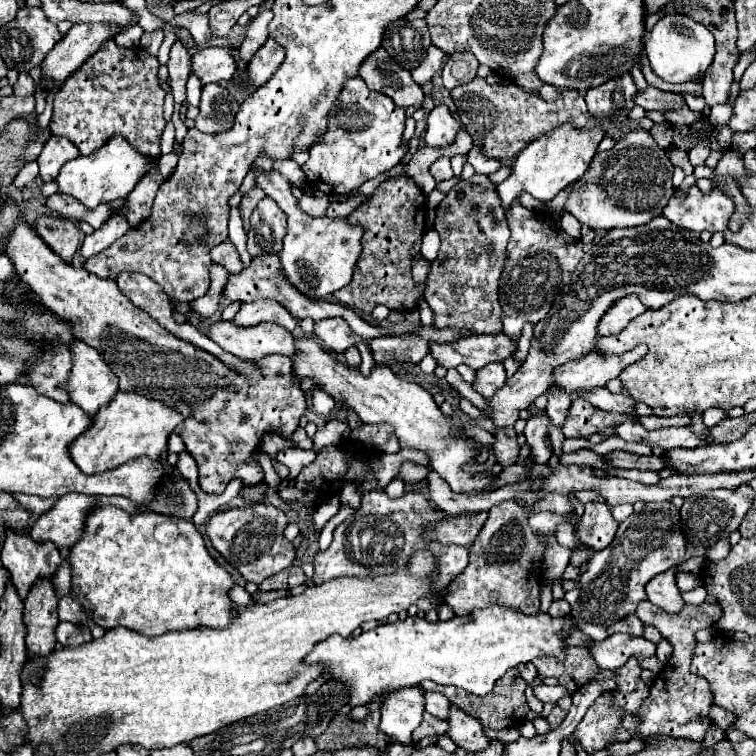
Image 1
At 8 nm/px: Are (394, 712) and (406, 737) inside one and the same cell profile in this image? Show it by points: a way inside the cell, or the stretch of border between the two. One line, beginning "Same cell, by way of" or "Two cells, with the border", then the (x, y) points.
Same cell, by way of (394, 725)

